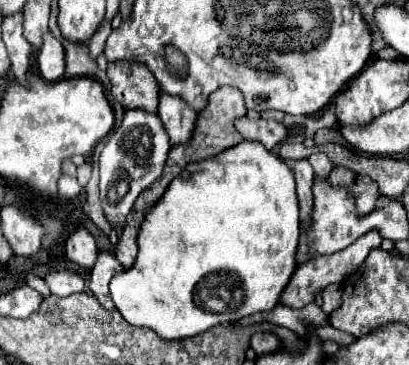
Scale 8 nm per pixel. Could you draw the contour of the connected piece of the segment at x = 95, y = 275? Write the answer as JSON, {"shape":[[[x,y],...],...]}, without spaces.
{"shape":[[[98,252],[98,258],[96,258],[96,264],[92,266],[90,270],[90,290],[94,292],[94,296],[98,298],[98,302],[106,308],[106,310],[112,310],[114,304],[112,304],[112,298],[110,298],[110,290],[108,290],[108,284],[110,284],[110,278],[114,274],[120,274],[124,268],[120,266],[120,262],[116,260],[114,254],[110,252]]]}

